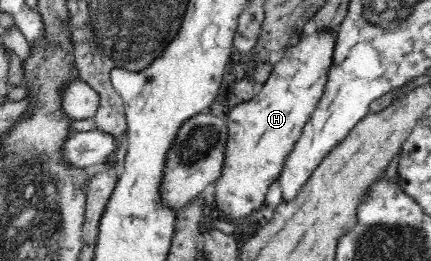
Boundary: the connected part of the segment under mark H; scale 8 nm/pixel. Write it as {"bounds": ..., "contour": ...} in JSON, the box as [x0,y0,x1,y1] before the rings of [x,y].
{"bounds":[213,29,339,219],"contour":[[[339,29],[317,30],[313,35],[301,31],[299,40],[283,51],[279,61],[272,63],[273,70],[256,94],[231,109],[226,160],[213,195],[216,207],[230,219],[255,213],[265,203],[269,187],[279,179],[287,154],[325,91],[337,33]]]}

